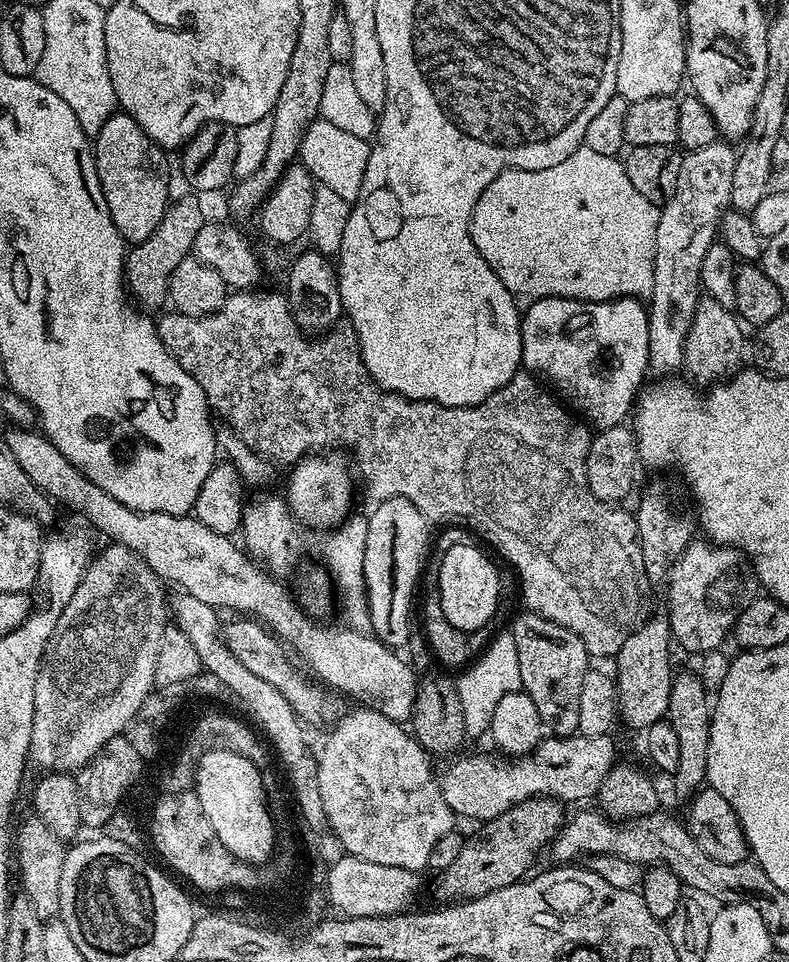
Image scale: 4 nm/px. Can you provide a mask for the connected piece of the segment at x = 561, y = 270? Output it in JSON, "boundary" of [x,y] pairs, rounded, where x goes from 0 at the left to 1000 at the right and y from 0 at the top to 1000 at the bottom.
{"boundary":[[[736,153],[717,164],[717,168],[707,168],[707,173],[697,173],[692,177],[657,177],[648,175],[616,198],[611,198],[611,206],[598,219],[598,230],[596,231],[596,243],[606,264],[616,268],[621,281],[636,289],[636,297],[646,301],[646,306],[664,314],[686,312],[693,308],[706,308],[707,310],[722,310],[724,312],[747,312],[748,314],[763,314],[764,312],[786,312],[790,308],[802,310],[825,309],[826,298],[829,297],[829,260],[831,259],[831,244],[834,243],[834,227],[837,226],[837,216],[824,206],[814,206],[809,198],[798,190],[798,185],[793,185],[793,177],[790,169],[782,163],[758,160],[754,156]]]}

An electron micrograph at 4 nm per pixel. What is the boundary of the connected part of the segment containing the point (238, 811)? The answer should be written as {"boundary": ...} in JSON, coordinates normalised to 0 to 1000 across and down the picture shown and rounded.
{"boundary":[[[286,778],[265,779],[250,792],[246,822],[256,834],[261,850],[266,850],[266,859],[271,859],[271,867],[279,872],[281,879],[292,884],[292,888],[297,888],[314,900],[333,899],[333,894],[340,894],[346,889],[350,878],[346,848],[340,841],[333,810],[321,791],[304,787]]]}

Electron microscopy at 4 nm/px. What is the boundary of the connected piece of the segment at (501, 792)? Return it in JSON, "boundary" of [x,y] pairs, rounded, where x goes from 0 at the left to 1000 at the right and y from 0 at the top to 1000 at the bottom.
{"boundary":[[[695,763],[670,785],[645,788],[638,784],[622,786],[619,782],[603,782],[599,786],[583,784],[563,804],[556,804],[558,820],[574,846],[602,854],[631,850],[631,846],[653,836],[676,832],[679,827],[697,827],[711,834],[745,832],[749,827],[752,831],[783,790],[776,768],[774,764]]]}

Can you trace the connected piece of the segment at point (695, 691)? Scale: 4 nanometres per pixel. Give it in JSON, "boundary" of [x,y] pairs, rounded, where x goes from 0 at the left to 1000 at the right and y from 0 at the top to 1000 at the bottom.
{"boundary":[[[858,698],[853,702],[844,748],[854,757],[861,772],[861,791],[854,804],[857,823],[867,827],[866,830],[872,830],[894,818],[897,810],[895,788],[900,784],[900,755],[902,754],[900,719],[892,716],[891,709],[880,700]]]}

